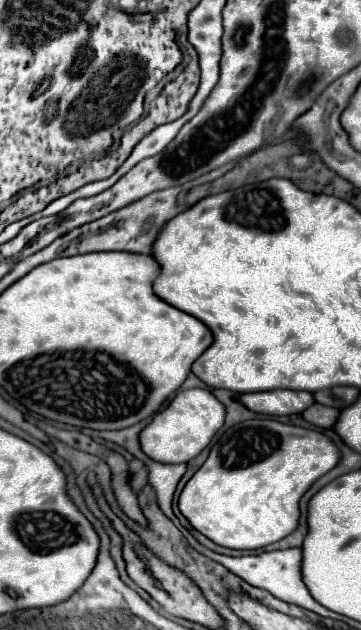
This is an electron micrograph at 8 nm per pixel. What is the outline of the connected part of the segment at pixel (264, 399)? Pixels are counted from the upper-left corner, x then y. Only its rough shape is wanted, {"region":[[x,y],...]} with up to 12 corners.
{"region":[[311,392],[241,394],[253,412],[289,416],[315,402]]}

